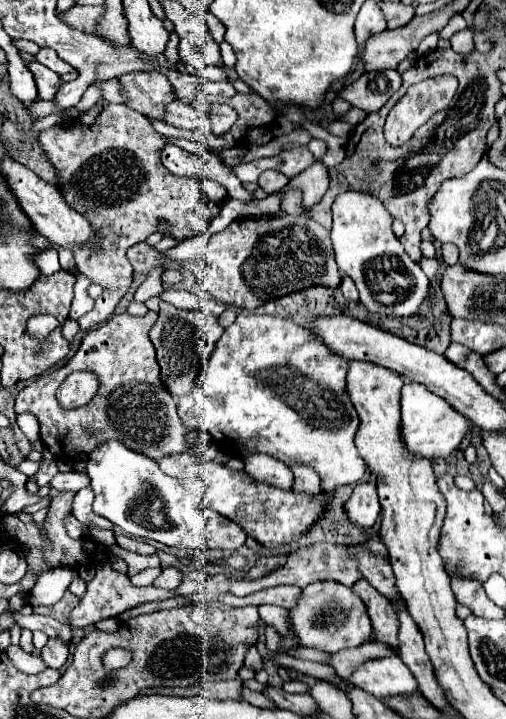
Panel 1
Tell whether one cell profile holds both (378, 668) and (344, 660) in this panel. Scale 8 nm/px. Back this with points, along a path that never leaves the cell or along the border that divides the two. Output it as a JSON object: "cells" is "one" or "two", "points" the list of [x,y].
{"cells":"two","points":[[348,681],[356,671],[356,668],[359,668],[363,663],[373,659],[398,656]]}

